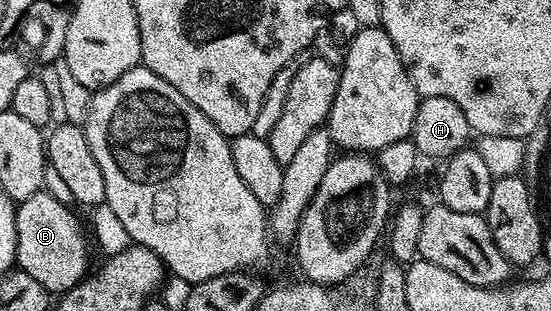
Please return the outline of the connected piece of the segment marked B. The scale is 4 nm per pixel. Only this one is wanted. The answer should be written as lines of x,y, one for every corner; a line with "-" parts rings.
44,190
36,192
16,207
17,270
28,273
28,277
33,277
35,281
40,281
40,285
44,285
44,289
51,293
72,289
87,278
91,270
92,243
83,220
82,223
78,220
74,210
73,206
61,204

